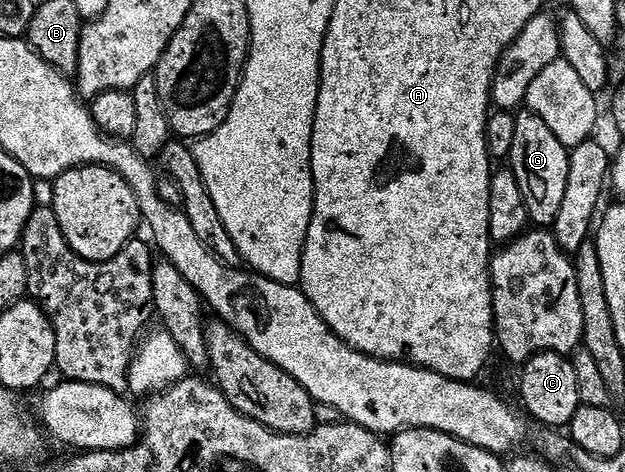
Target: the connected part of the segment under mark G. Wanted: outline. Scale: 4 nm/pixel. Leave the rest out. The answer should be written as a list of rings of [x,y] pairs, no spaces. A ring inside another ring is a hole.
[[[525,110],[516,117],[515,120],[515,140],[511,155],[511,167],[515,178],[519,178],[519,190],[523,190],[523,202],[527,202],[527,210],[529,211],[530,221],[537,226],[552,225],[553,219],[559,214],[559,206],[563,203],[563,193],[567,191],[567,170],[569,169],[570,149],[563,146],[563,142],[559,142],[559,138],[555,138],[555,134],[551,134],[551,130],[547,130],[547,122],[543,122],[543,118],[539,118],[535,113]]]

